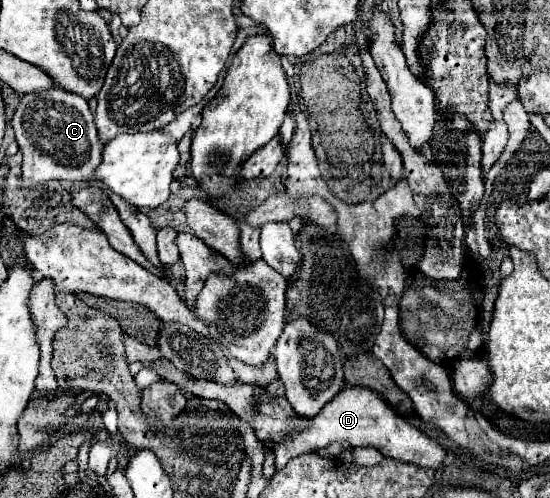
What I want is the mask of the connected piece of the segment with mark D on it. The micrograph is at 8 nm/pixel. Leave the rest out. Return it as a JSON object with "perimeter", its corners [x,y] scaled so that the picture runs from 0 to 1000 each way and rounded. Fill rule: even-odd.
{"perimeter":[[[627,777],[573,833],[573,841],[555,841],[562,853],[547,865],[533,865],[515,890],[496,890],[489,910],[500,918],[500,942],[515,942],[525,922],[536,922],[551,910],[576,910],[609,886],[631,886],[638,898],[682,898],[696,910],[696,918],[711,918],[736,930],[755,930],[762,938],[795,942],[809,918],[809,902],[769,873],[755,853],[725,837],[682,785],[667,777]]]}

